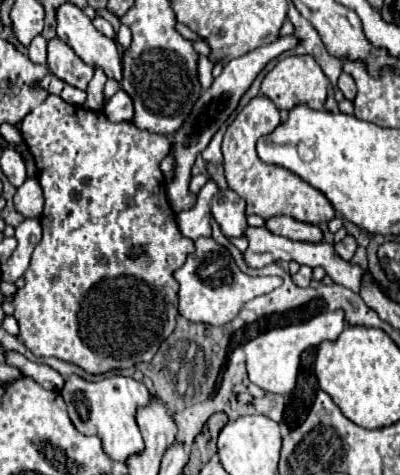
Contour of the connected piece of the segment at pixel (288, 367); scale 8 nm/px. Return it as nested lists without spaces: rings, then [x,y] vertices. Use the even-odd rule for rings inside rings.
[[[336,310],[330,314],[320,314],[316,318],[312,318],[310,322],[304,324],[296,324],[296,326],[286,326],[286,328],[274,328],[266,334],[260,334],[258,338],[250,340],[244,346],[244,352],[248,356],[248,376],[250,380],[264,388],[266,392],[274,392],[274,394],[288,394],[292,392],[292,388],[296,386],[296,376],[288,376],[288,374],[298,374],[298,360],[300,354],[310,348],[310,346],[318,346],[324,340],[334,342],[340,332],[346,326],[346,318],[344,318],[344,310]]]

